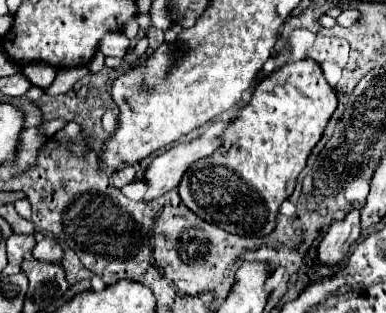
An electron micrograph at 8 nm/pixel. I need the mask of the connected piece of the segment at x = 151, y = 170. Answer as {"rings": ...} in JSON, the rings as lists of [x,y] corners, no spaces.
{"rings":[[[199,136],[193,138],[191,142],[183,142],[183,144],[175,144],[173,148],[165,150],[163,154],[159,154],[147,168],[145,178],[149,180],[151,188],[147,190],[143,200],[153,200],[173,188],[179,186],[181,176],[185,174],[185,170],[199,158],[205,158],[209,154],[213,154],[215,150],[221,148],[221,138],[207,138],[207,136]]]}

